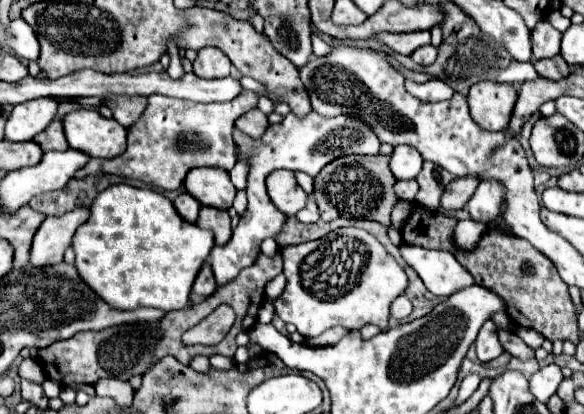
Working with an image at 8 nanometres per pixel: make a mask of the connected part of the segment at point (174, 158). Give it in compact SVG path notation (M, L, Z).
M241 92L237 100L219 104L201 104L181 98L169 98L161 94L149 96L149 104L143 116L127 130L127 150L111 160L91 158L87 166L77 172L77 178L91 174L117 174L131 180L141 180L161 190L177 190L191 168L213 166L231 170L237 162L231 130L235 120L247 110L257 106L253 92Z

